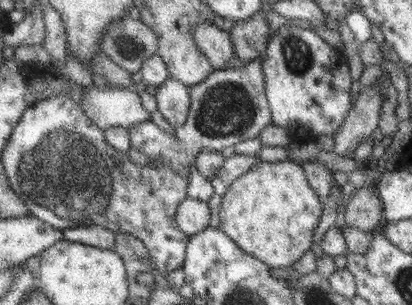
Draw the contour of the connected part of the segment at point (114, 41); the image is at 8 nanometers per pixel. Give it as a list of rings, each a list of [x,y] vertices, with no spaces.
[[[130,17],[110,21],[99,38],[100,51],[114,64],[135,73],[142,62],[156,55],[155,32]]]

